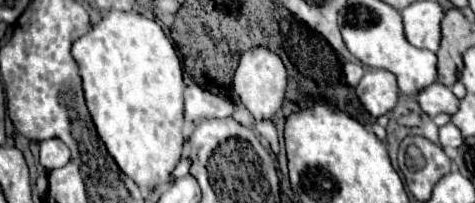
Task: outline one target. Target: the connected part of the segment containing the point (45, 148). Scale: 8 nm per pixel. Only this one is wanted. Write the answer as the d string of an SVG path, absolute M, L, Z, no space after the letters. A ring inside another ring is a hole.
M51 138L51 140L41 142L41 160L39 162L43 168L47 168L47 170L61 168L69 162L69 158L71 158L71 152L61 140Z

